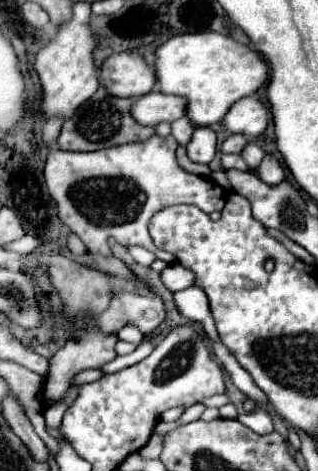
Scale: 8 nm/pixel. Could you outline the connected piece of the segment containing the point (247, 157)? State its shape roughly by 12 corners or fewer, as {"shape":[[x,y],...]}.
{"shape":[[250,143],[242,157],[254,171],[264,159],[264,151]]}

